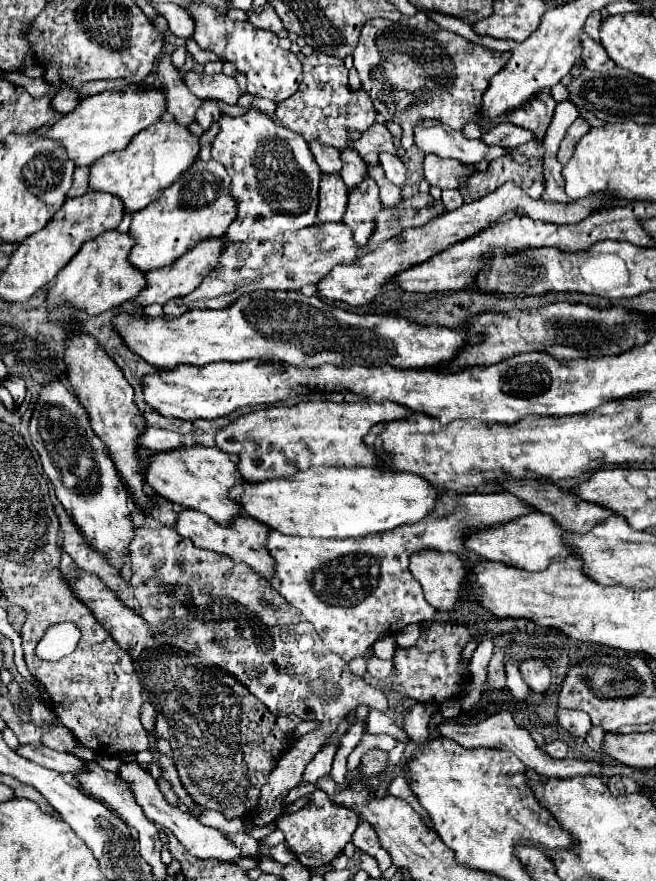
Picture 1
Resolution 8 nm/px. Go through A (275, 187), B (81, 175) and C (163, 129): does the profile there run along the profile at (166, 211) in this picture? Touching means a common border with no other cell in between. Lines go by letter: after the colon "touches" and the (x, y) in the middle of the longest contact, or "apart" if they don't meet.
A: touches (229, 191)
B: apart
C: touches (165, 188)

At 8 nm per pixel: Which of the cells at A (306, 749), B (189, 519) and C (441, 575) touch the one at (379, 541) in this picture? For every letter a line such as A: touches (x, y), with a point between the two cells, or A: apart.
A: touches (307, 621)
B: touches (270, 555)
C: touches (419, 581)

